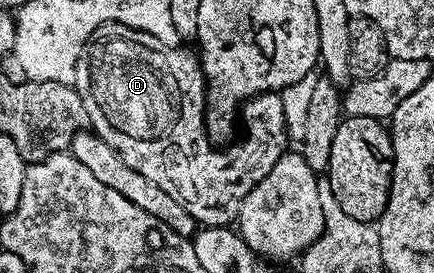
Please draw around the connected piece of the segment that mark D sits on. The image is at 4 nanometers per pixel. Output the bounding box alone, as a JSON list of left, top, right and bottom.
[72,23,291,227]

